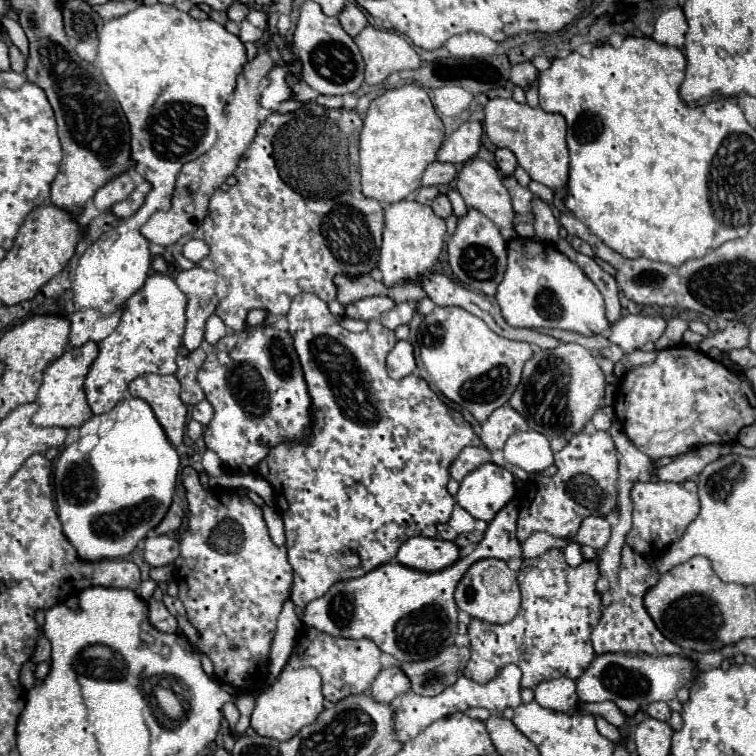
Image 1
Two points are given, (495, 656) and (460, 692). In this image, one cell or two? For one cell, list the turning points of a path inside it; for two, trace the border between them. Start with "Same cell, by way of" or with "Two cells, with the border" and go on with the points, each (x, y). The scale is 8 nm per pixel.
Two cells, with the border (464, 673), (466, 678), (482, 685), (497, 678), (498, 672), (504, 666), (515, 664), (522, 671), (522, 679), (520, 680), (521, 690)

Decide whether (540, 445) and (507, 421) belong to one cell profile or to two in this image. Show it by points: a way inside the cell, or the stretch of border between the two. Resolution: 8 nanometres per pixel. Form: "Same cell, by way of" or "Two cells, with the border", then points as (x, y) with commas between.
Two cells, with the border (503, 450), (508, 438), (512, 434), (529, 429)

